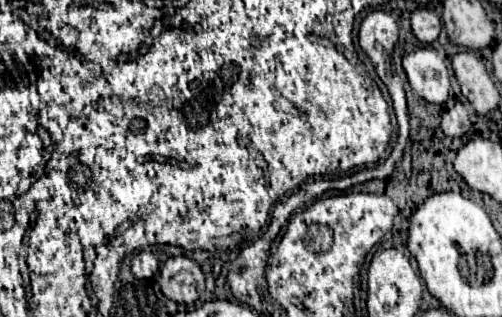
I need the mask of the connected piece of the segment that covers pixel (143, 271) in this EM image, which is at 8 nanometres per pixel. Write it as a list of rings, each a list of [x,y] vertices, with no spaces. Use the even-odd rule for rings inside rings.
[[[142,251],[142,253],[138,253],[138,255],[132,257],[132,273],[134,273],[134,277],[138,277],[138,279],[148,279],[148,277],[152,277],[158,269],[160,269],[158,259],[156,259],[152,253],[148,253],[148,251]]]

